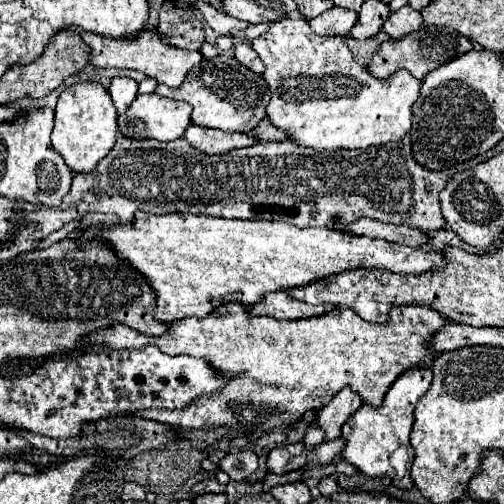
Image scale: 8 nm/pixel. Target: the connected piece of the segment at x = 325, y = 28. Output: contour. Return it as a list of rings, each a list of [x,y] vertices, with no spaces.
[[[334,6],[326,10],[324,16],[310,20],[310,28],[320,36],[348,36],[356,20],[358,20],[358,14],[354,10]]]

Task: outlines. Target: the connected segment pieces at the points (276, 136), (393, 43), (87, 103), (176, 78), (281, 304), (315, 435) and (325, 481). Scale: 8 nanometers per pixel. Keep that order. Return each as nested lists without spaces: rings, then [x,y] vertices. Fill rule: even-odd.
[[[264,118],[258,124],[256,132],[252,132],[252,136],[258,136],[258,140],[284,140],[284,138],[288,138],[288,132],[276,128],[268,118]]]
[[[424,26],[418,32],[412,32],[408,36],[402,36],[400,40],[386,40],[380,44],[378,52],[372,56],[370,64],[368,64],[368,72],[376,78],[388,78],[392,72],[396,70],[408,70],[412,76],[416,76],[418,80],[422,80],[430,70],[440,68],[442,64],[466,54],[472,50],[472,44],[468,38],[464,38],[462,34],[458,34],[456,30],[446,30],[446,28],[432,28],[432,26]]]
[[[92,80],[74,82],[58,98],[54,114],[52,146],[64,156],[72,172],[92,172],[94,166],[112,150],[116,142],[116,128],[118,128],[118,114],[112,104],[108,88]]]
[[[144,30],[136,38],[106,38],[106,36],[88,34],[88,32],[80,32],[80,34],[82,34],[84,42],[92,48],[90,62],[94,66],[138,70],[150,78],[156,78],[158,82],[162,82],[170,88],[180,86],[184,82],[186,74],[204,60],[204,56],[200,52],[190,52],[190,50],[182,50],[182,48],[176,48],[172,44],[166,44],[160,38],[158,30]]]
[[[272,292],[264,296],[262,302],[250,308],[252,314],[270,314],[280,320],[298,320],[298,318],[310,318],[310,316],[320,316],[324,312],[334,310],[332,304],[318,304],[310,306],[306,302],[298,302],[288,298],[284,292]]]
[[[318,410],[316,412],[312,412],[312,420],[310,420],[310,424],[308,424],[308,430],[306,430],[306,436],[304,436],[304,442],[306,442],[306,448],[314,448],[314,446],[318,446],[322,440],[324,440],[324,432],[322,432],[322,428],[318,428],[318,420],[316,420],[316,414],[318,414]]]
[[[326,476],[326,478],[322,478],[322,480],[318,482],[318,490],[320,490],[322,496],[332,496],[332,494],[336,494],[336,492],[340,490],[340,486],[338,486],[338,482],[336,482],[336,476]]]

